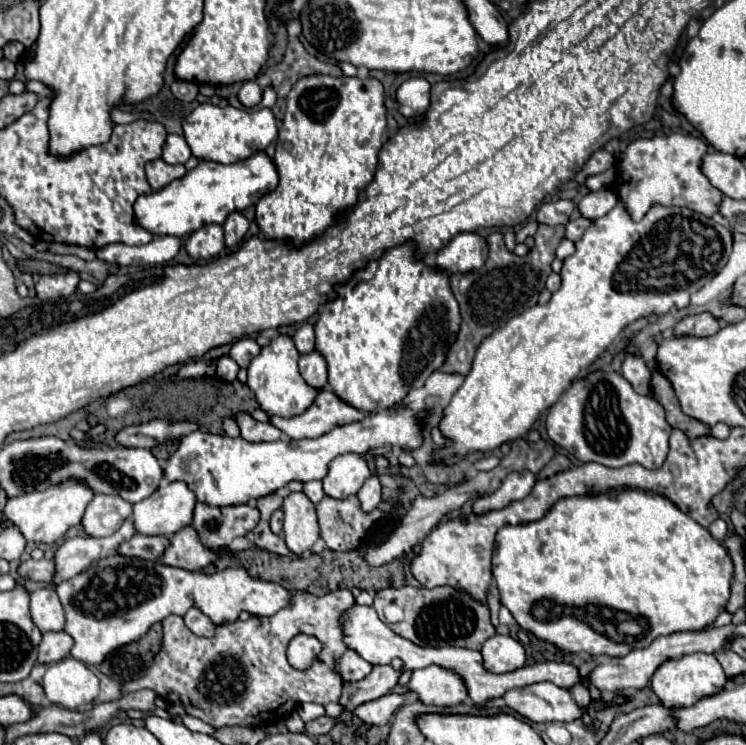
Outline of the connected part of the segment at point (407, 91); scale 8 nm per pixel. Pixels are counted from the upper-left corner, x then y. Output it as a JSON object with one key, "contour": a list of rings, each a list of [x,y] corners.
{"contour":[[[411,77],[397,89],[399,111],[407,119],[415,119],[415,121],[421,119],[421,115],[429,107],[429,87],[431,85],[425,79]]]}

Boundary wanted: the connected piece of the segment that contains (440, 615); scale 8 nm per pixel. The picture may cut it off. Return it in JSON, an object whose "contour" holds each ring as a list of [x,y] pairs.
{"contour":[[[399,587],[399,589],[381,589],[375,595],[373,603],[379,619],[391,627],[403,639],[413,641],[415,645],[429,647],[465,647],[481,651],[483,643],[495,635],[491,625],[489,607],[471,599],[465,591],[455,587]]]}

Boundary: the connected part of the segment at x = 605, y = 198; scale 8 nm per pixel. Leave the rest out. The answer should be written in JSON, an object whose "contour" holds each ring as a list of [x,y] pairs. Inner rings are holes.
{"contour":[[[603,189],[603,191],[587,193],[579,203],[579,211],[587,219],[599,219],[599,217],[607,215],[617,203],[619,203],[617,195],[609,189]]]}

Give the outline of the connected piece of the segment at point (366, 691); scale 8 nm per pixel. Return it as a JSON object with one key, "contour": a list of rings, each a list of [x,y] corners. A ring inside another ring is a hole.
{"contour":[[[379,665],[373,667],[371,675],[367,675],[367,679],[361,679],[357,683],[345,683],[343,685],[343,695],[341,695],[341,705],[347,709],[341,715],[341,721],[351,721],[353,715],[351,711],[365,701],[373,701],[377,697],[387,695],[393,687],[397,685],[397,671],[391,669],[391,665]]]}

